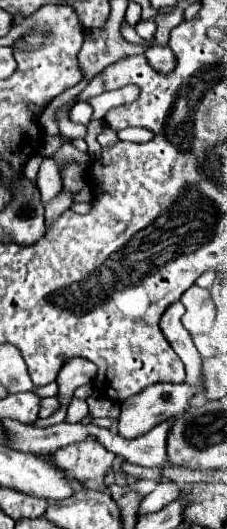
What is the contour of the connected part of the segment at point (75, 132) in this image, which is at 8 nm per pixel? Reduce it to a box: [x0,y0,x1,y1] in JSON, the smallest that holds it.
[58,110,88,138]

